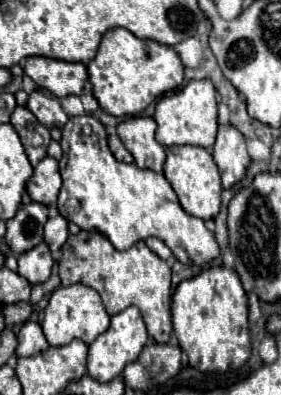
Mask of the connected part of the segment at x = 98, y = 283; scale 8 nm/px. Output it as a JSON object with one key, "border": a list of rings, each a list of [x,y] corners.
{"border":[[[82,230],[80,234],[70,236],[68,242],[62,246],[60,278],[64,286],[82,282],[94,288],[102,296],[104,308],[110,316],[118,314],[130,304],[136,306],[142,312],[150,338],[160,344],[170,340],[170,334],[172,334],[172,320],[170,320],[172,272],[166,260],[154,254],[146,246],[146,242],[140,240],[132,248],[118,252],[104,234]]]}

